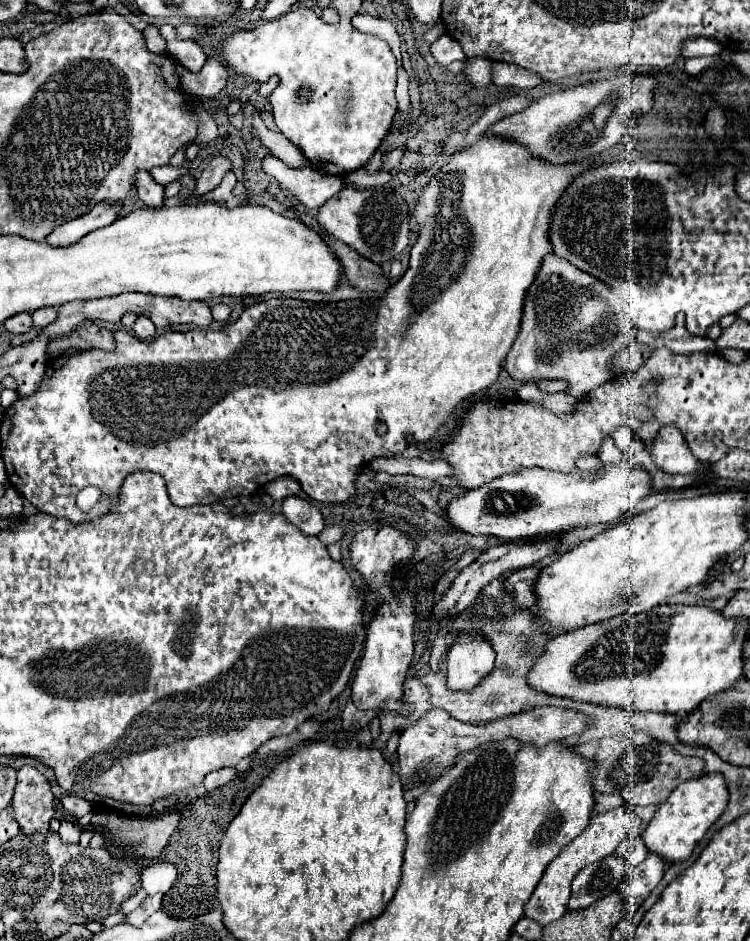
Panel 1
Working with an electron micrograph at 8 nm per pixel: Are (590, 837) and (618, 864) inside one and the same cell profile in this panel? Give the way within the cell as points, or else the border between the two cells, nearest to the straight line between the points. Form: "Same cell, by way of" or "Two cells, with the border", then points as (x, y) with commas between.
Two cells, with the border (568, 910), (567, 906), (571, 899), (571, 888), (575, 876), (583, 868), (614, 854)

